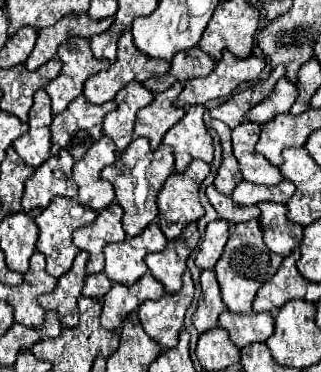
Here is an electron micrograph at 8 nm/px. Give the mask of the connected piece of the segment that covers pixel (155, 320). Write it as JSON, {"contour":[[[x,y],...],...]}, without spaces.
{"contour":[[[191,271],[183,275],[183,287],[177,293],[165,293],[157,301],[145,301],[139,307],[139,321],[145,333],[157,341],[161,347],[171,349],[179,341],[179,333],[183,329],[183,317],[193,301],[193,279]]]}

